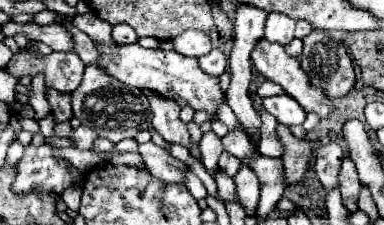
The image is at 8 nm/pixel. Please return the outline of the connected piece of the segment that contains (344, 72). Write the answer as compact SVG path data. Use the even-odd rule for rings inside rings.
M312 30L304 38L304 52L300 56L304 72L314 86L324 88L330 100L346 96L354 88L354 66L346 48L338 46L328 32Z

